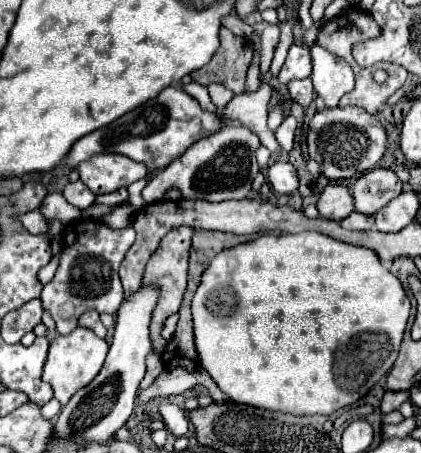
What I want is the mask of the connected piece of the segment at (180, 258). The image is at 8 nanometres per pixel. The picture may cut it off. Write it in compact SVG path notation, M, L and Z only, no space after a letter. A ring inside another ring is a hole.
M176 227L172 231L168 231L168 235L162 239L160 247L156 249L156 253L150 257L150 261L146 265L144 283L158 283L158 287L162 289L160 299L158 299L158 305L154 309L154 315L152 315L152 323L150 323L150 333L152 333L152 339L154 339L156 353L162 353L162 347L166 345L166 341L160 337L160 329L164 325L164 319L180 309L180 303L182 303L182 297L184 297L184 291L186 291L188 251L190 251L192 233L194 233L192 227Z

